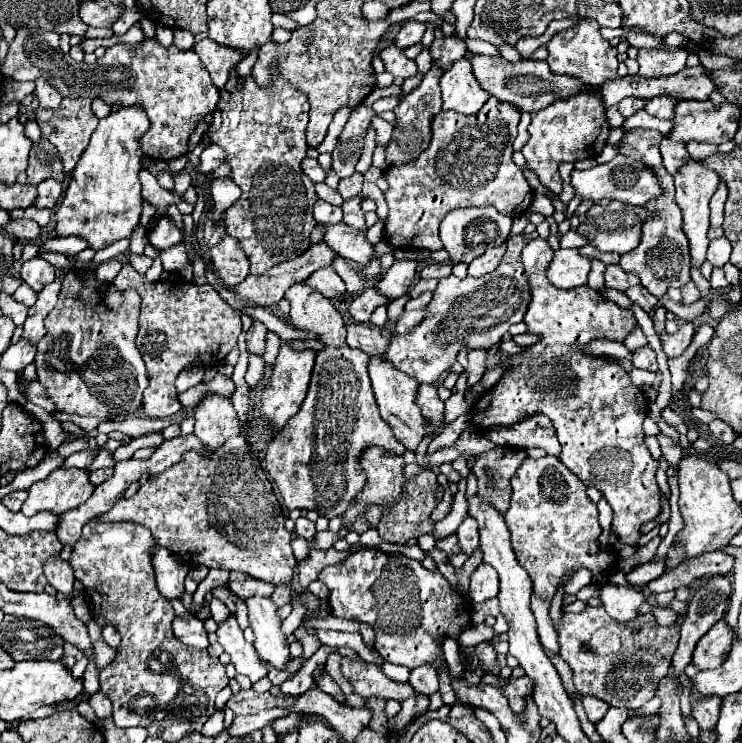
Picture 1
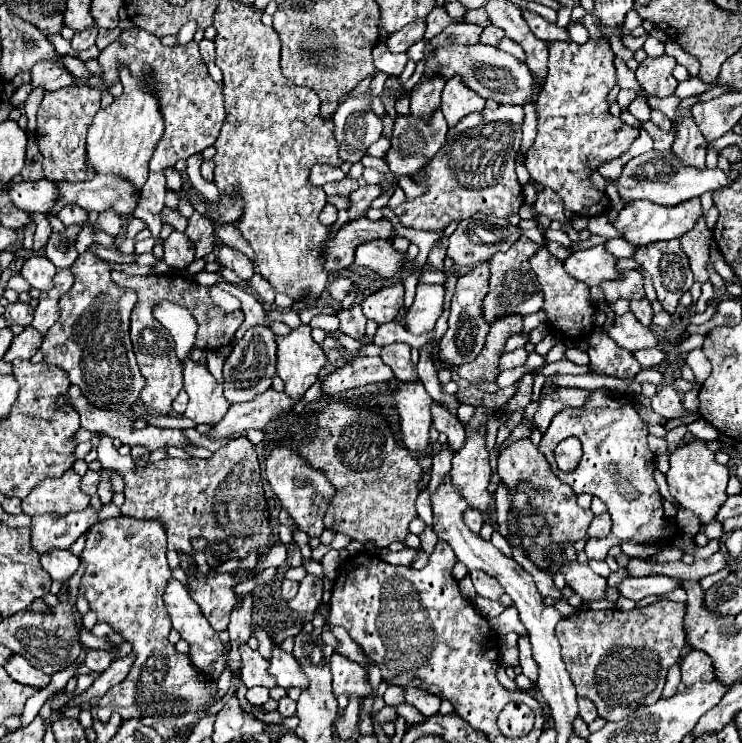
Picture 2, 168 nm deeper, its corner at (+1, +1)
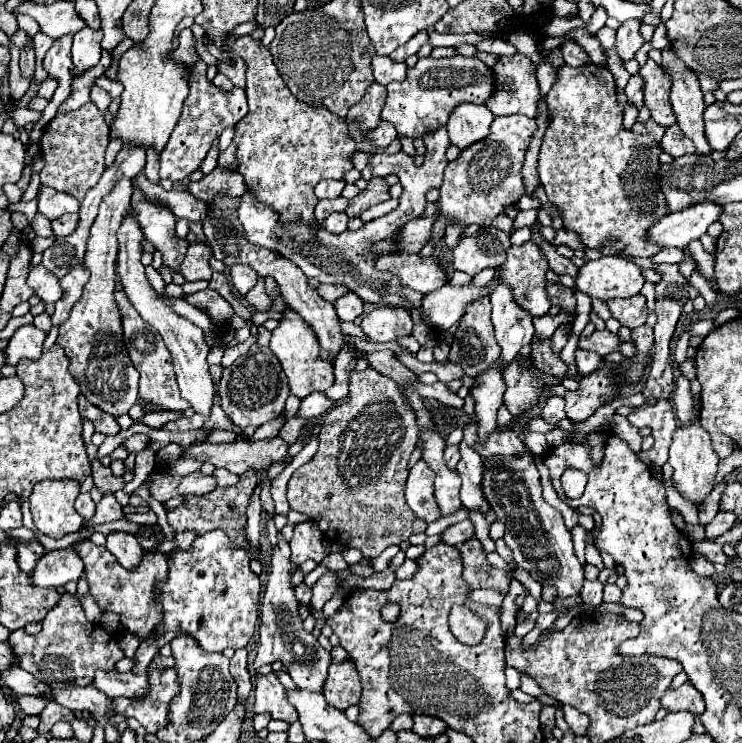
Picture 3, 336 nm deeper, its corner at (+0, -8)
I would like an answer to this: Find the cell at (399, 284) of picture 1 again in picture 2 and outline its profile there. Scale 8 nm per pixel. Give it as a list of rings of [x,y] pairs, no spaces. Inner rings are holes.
[[[397,280],[363,300],[363,314],[377,324],[387,324],[403,308],[403,284]]]

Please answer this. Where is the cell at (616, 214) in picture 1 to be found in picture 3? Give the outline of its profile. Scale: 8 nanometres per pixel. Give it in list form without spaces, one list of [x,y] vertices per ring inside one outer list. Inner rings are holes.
[[[700,203],[676,213],[668,213],[650,227],[648,241],[664,247],[684,249],[690,241],[700,239],[708,227],[718,221],[720,213],[722,207],[712,203]]]

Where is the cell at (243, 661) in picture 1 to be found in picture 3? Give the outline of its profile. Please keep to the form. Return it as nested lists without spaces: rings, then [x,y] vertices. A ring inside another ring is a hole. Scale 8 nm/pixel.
[[[276,673],[260,675],[254,691],[254,713],[268,713],[272,719],[286,721],[288,725],[298,721],[296,709],[290,705],[286,697],[286,689],[278,681]]]

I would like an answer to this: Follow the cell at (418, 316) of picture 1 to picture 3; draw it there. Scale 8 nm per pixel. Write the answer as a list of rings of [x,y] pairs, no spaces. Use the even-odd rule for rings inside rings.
[[[444,285],[442,289],[424,295],[422,299],[422,309],[430,317],[436,329],[448,331],[454,323],[462,319],[466,313],[466,305],[472,301],[490,295],[490,287],[454,287],[454,285]]]

